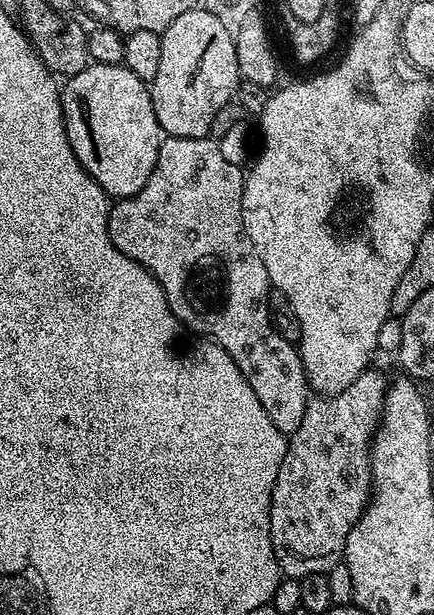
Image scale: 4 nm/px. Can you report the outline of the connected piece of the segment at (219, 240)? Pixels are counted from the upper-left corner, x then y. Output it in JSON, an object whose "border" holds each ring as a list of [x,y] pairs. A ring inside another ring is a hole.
{"border":[[[165,137],[158,148],[158,160],[150,180],[134,196],[121,198],[111,203],[108,211],[110,240],[130,260],[146,268],[156,277],[166,292],[166,300],[174,316],[184,323],[189,331],[207,336],[217,342],[238,364],[246,384],[254,388],[254,396],[262,400],[266,416],[274,420],[274,428],[291,436],[310,401],[310,387],[300,351],[293,343],[282,337],[274,325],[268,308],[270,283],[264,267],[261,251],[252,247],[244,235],[246,223],[242,196],[244,195],[245,171],[230,164],[222,156],[219,141],[211,137],[173,138]]]}

